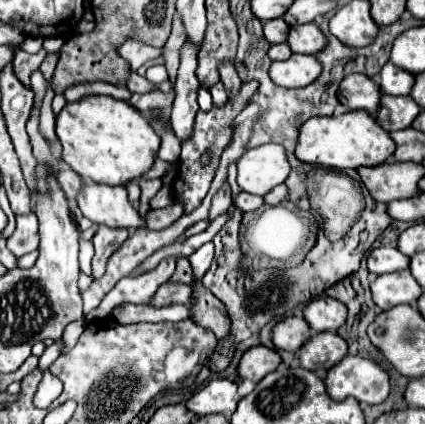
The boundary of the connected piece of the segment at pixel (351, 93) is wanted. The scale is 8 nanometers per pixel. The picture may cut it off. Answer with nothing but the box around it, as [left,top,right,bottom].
[339,73,381,115]

